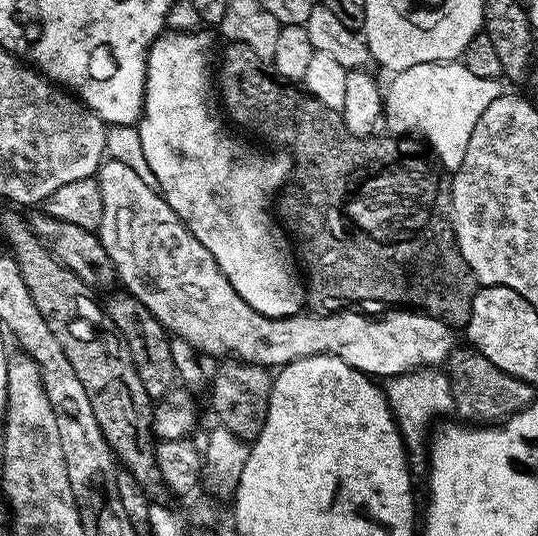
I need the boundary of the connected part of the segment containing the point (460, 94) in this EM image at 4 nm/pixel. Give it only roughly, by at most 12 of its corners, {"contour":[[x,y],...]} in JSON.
{"contour":[[461,61],[393,75],[384,122],[434,145],[441,169],[464,164],[497,78]]}

